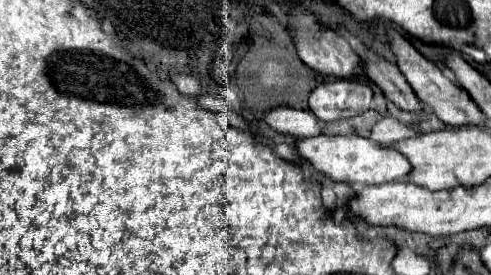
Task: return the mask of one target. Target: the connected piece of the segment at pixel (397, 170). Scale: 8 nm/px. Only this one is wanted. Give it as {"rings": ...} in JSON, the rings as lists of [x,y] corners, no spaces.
{"rings":[[[317,135],[317,137],[303,137],[297,141],[297,151],[301,157],[309,159],[313,167],[331,177],[333,181],[345,181],[351,185],[381,185],[389,181],[401,181],[403,177],[409,175],[413,169],[411,163],[395,149],[381,145],[369,137],[361,135],[351,135],[351,137],[341,137],[341,135]]]}

